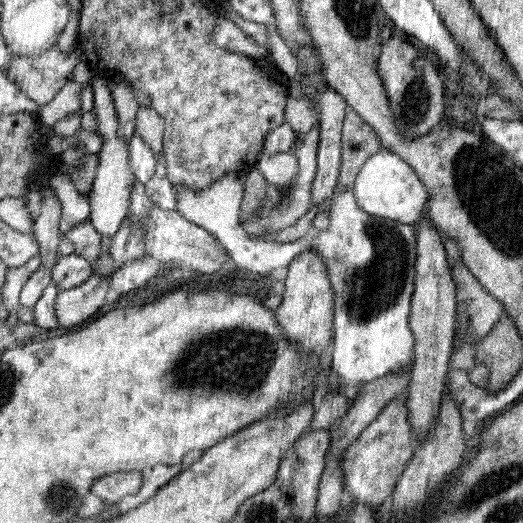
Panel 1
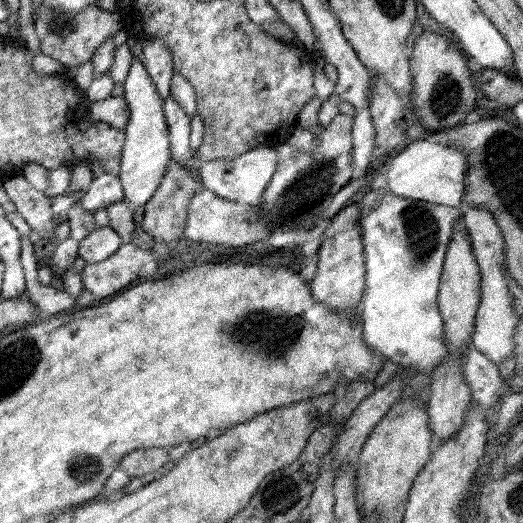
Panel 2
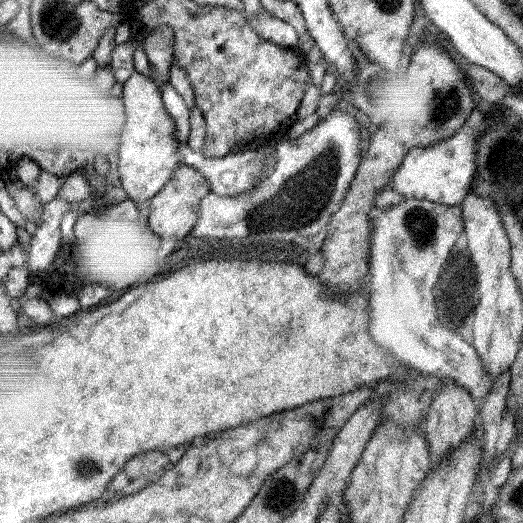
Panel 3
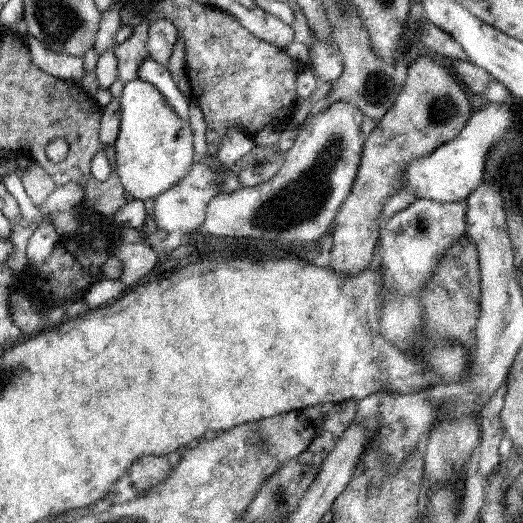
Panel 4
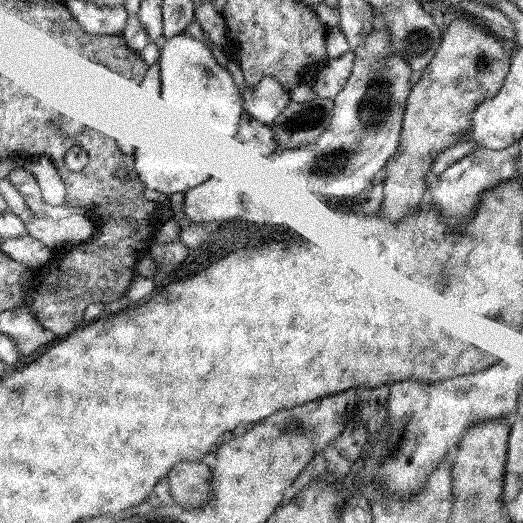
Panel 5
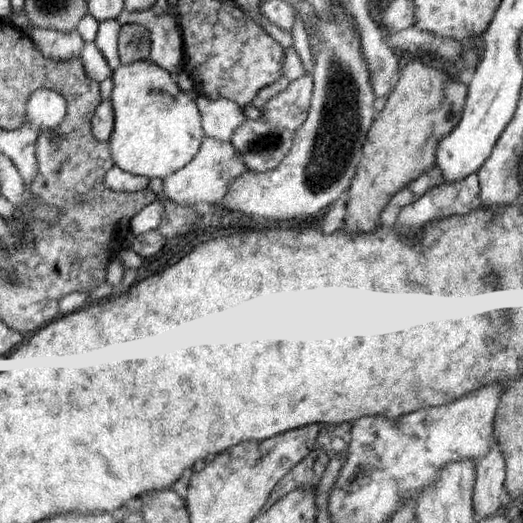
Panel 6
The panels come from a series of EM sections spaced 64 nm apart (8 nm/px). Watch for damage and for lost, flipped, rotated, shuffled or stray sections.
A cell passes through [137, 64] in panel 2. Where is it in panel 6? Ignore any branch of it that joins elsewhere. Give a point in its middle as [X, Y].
[158, 131]

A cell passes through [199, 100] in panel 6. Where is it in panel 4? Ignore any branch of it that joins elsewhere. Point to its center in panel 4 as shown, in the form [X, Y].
[234, 144]

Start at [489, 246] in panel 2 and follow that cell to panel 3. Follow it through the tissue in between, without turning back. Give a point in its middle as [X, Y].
[499, 325]

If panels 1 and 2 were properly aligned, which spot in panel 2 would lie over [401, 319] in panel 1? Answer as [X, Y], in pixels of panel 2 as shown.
[428, 301]

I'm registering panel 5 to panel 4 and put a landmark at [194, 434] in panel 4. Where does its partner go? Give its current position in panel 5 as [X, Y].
[227, 429]

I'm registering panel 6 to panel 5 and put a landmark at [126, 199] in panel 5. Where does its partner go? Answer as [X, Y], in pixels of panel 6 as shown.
[102, 185]

